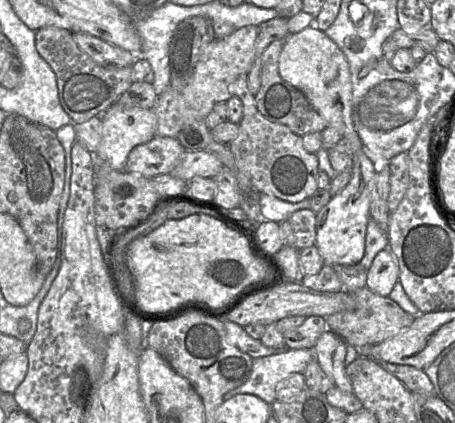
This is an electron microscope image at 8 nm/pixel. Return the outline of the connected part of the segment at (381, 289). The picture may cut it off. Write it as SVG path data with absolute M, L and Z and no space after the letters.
M387 247L375 256L368 272L366 287L377 295L388 297L397 282L398 263Z

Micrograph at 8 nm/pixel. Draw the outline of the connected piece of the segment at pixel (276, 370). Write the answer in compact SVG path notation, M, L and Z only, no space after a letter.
M280 349L275 354L254 358L252 369L246 381L225 395L225 400L237 394L250 394L268 404L276 401L277 384L293 373L302 373L313 359L312 349Z

